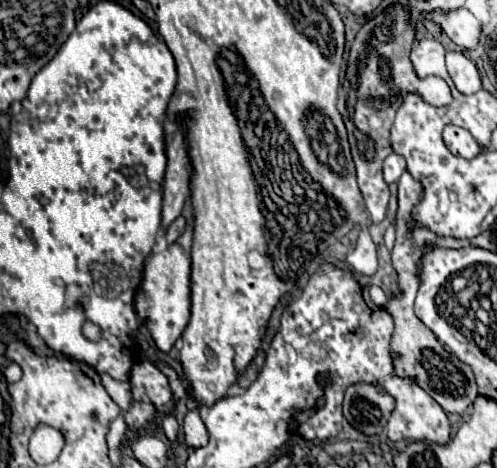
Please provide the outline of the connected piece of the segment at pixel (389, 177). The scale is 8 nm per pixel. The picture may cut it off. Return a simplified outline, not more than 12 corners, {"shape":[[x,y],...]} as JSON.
{"shape":[[391,154],[383,162],[385,182],[401,178],[407,164],[401,154]]}

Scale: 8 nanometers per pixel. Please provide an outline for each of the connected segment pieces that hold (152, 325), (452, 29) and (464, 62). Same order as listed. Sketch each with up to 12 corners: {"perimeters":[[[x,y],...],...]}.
{"perimeters":[[[193,220],[153,254],[137,316],[169,352],[191,316]],[[465,8],[423,12],[461,48],[475,48],[481,22]],[[447,52],[447,70],[461,94],[481,90],[475,62]]]}

